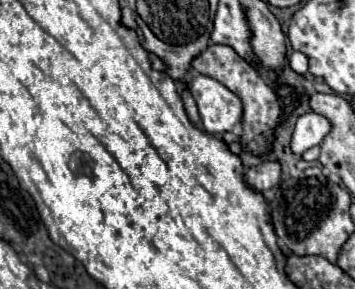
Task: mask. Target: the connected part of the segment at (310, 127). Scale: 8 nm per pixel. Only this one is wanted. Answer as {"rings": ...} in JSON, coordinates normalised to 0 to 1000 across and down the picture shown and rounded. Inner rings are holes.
{"rings":[[[879,384],[845,398],[823,460],[823,488],[817,488],[823,529],[851,536],[862,516],[901,502],[924,453],[930,453],[930,419],[918,405]]]}

